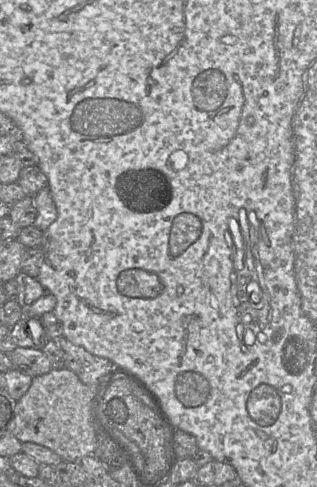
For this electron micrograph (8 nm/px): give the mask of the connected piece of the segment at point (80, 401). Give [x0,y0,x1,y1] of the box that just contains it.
[12,368,96,462]

